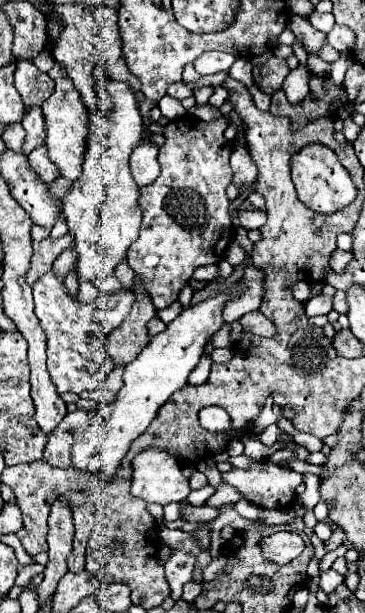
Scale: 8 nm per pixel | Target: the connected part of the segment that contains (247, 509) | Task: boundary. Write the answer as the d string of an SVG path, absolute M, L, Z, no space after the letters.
M242 498L240 502L236 502L236 510L238 510L244 518L248 518L248 520L256 520L258 514L260 514L260 508L254 506L254 504L250 504L250 502L246 502L244 498Z

